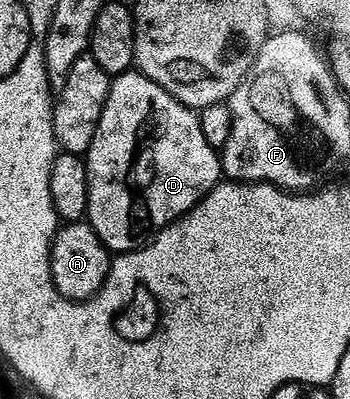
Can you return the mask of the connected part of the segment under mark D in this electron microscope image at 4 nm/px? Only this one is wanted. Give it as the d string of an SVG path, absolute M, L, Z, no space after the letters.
M141 71L113 78L92 147L85 153L84 160L88 171L85 220L114 255L134 251L140 243L193 211L224 177L219 150L213 149L208 139L204 139L198 113L180 104L167 89Z

